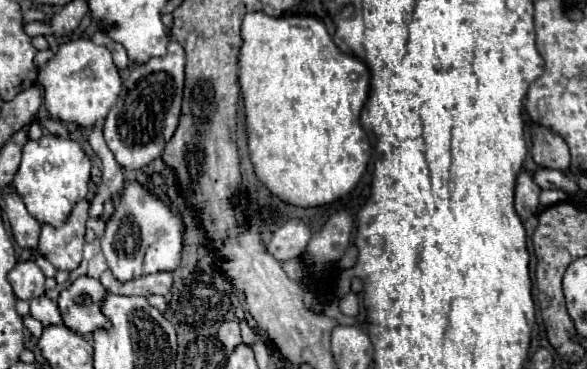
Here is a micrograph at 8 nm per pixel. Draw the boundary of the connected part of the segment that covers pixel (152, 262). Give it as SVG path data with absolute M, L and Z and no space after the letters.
M130 182L118 204L112 220L106 224L106 232L102 236L102 254L106 256L108 268L112 270L118 282L128 282L146 274L176 270L180 264L182 250L182 222L178 216L156 196L152 196L138 182Z

